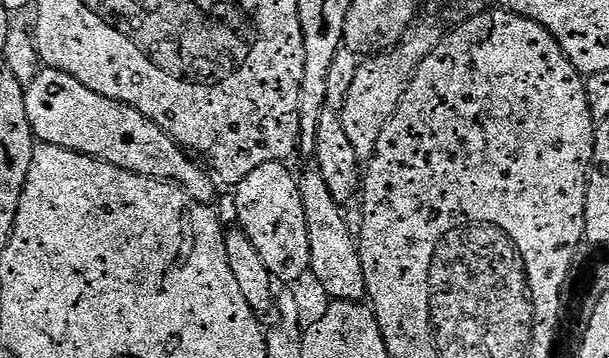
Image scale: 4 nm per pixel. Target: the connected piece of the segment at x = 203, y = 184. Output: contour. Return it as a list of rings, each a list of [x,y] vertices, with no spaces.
[[[39,60],[37,64],[22,77],[22,102],[31,134],[38,133],[34,135],[44,141],[55,141],[57,145],[71,145],[74,149],[85,149],[87,153],[98,153],[101,157],[107,157],[116,163],[124,163],[133,169],[154,169],[163,179],[169,179],[175,185],[181,185],[197,201],[213,202],[214,185],[210,182],[211,174],[205,168],[202,170],[194,162],[197,160],[177,141],[172,140],[149,115],[140,111],[140,107],[136,107],[120,95],[112,95],[108,91],[88,87],[88,83],[84,83],[80,75],[72,75],[68,67],[60,67],[56,63],[48,63],[44,60]]]

